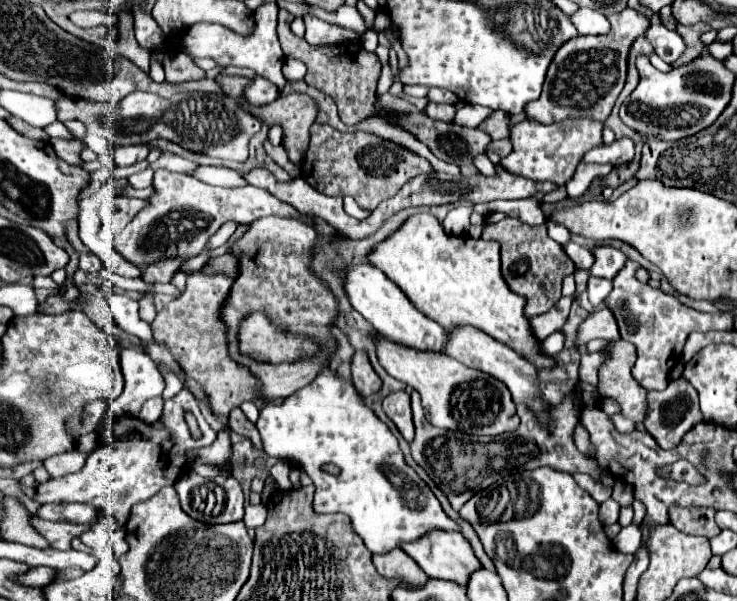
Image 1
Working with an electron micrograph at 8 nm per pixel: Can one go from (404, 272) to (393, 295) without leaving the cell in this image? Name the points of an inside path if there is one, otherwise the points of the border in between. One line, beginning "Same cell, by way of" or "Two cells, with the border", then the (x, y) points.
Two cells, with the border (377, 267), (387, 275), (387, 278), (393, 280), (395, 284), (399, 285), (399, 288), (403, 289), (407, 298), (417, 307), (417, 310)

